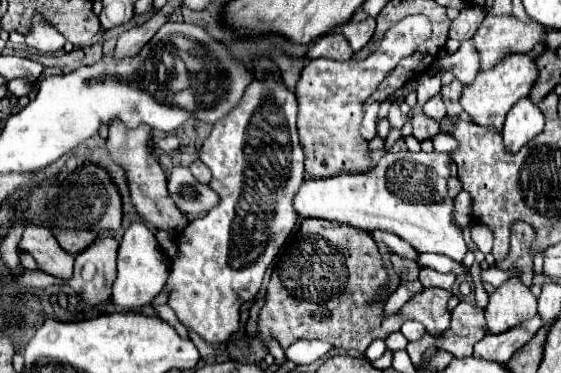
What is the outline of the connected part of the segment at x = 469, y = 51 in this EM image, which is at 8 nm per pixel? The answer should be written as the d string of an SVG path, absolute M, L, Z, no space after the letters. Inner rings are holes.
M469 40L461 42L461 48L457 54L453 56L445 56L437 60L439 68L443 70L451 70L453 76L463 84L469 86L473 82L473 78L479 72L479 64L477 64L477 52L473 52L473 46L469 44Z

